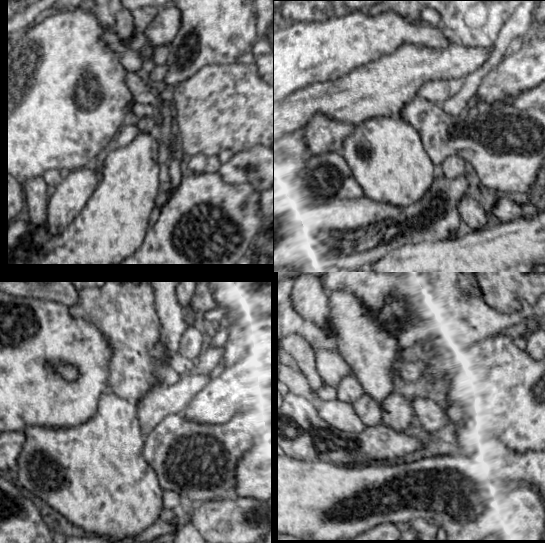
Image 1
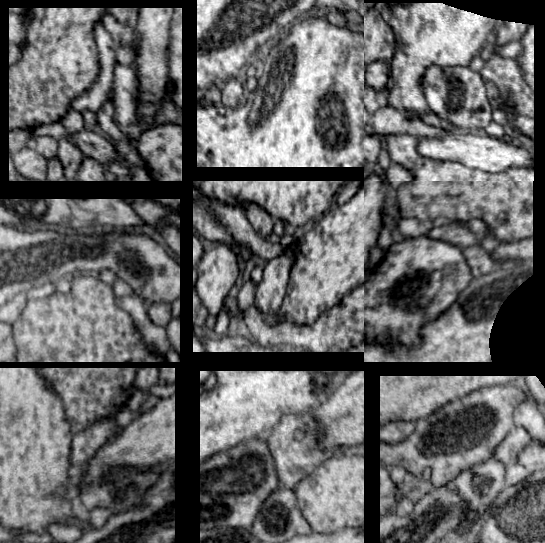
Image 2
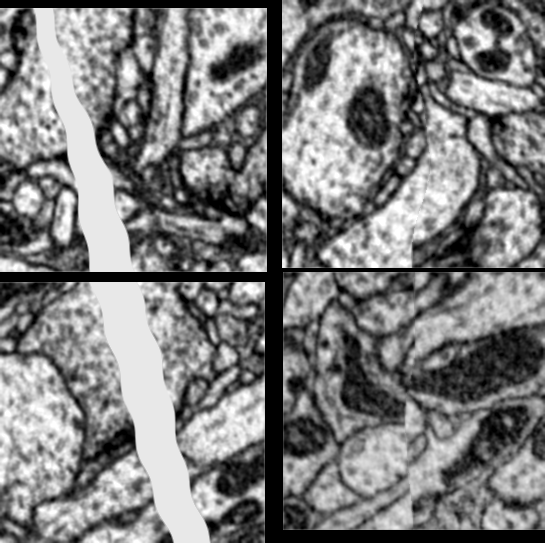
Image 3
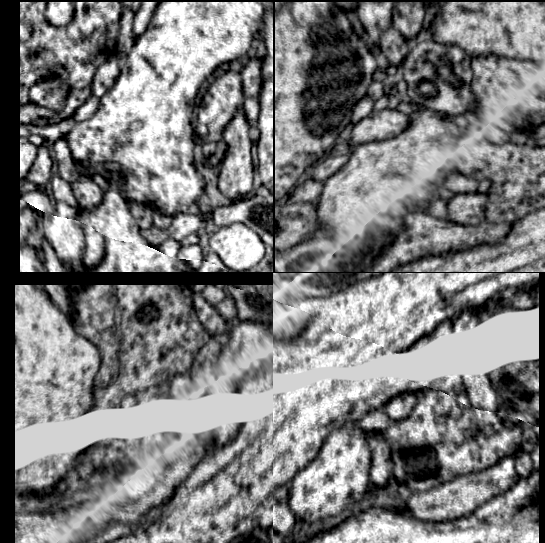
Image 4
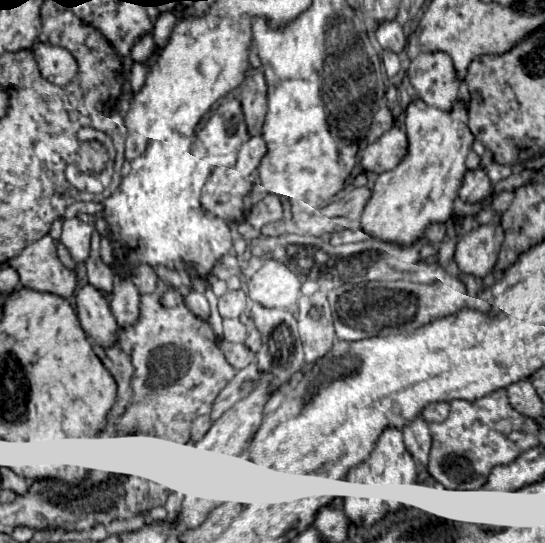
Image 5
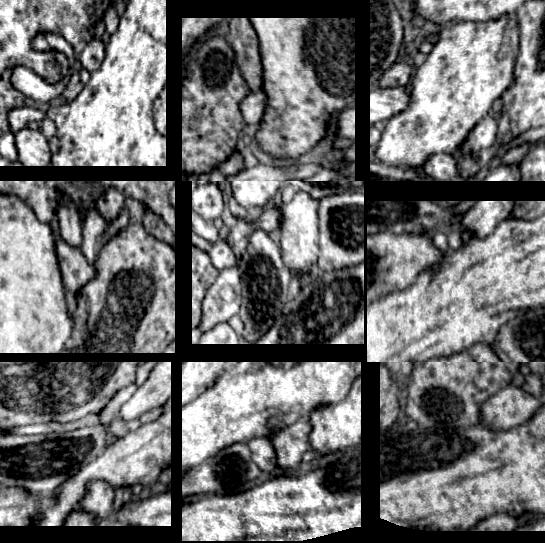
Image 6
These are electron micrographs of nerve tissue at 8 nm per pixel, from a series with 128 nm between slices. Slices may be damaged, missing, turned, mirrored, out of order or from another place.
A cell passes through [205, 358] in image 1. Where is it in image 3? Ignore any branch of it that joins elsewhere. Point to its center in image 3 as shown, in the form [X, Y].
[227, 355]

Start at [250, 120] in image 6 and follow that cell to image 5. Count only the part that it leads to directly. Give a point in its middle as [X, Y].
[251, 156]

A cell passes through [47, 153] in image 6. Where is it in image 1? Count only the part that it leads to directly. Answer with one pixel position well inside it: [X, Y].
[339, 414]

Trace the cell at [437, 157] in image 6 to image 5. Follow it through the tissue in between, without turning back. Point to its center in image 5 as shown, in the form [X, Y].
[434, 233]

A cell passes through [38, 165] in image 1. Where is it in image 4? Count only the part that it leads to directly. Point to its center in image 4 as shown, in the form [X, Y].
[309, 71]

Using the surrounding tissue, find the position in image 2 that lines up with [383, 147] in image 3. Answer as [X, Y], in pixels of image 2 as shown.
[348, 143]

